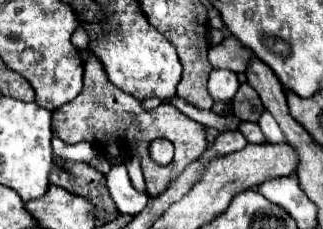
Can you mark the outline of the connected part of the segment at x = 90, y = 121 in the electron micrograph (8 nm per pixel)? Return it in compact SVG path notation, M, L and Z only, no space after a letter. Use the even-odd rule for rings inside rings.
M93 54L85 62L83 90L79 92L79 96L75 100L71 100L69 104L65 104L53 112L53 128L57 130L59 138L65 144L77 144L77 142L85 140L85 142L93 144L97 148L97 152L103 152L105 140L109 134L115 134L121 140L121 144L125 144L125 140L129 138L129 150L137 150L141 154L141 168L143 168L143 176L147 182L147 194L151 198L159 196L169 186L169 182L173 182L175 176L179 176L179 172L183 172L185 166L189 162L197 160L197 156L201 156L201 152L205 152L205 148L207 148L207 136L205 136L205 128L201 124L189 120L187 116L179 116L179 112L167 102L163 102L161 106L157 106L153 110L145 110L141 106L141 100L119 90L117 86L113 86L109 82L101 62ZM155 138L167 138L175 144L175 158L171 164L159 166L149 156L149 144Z

